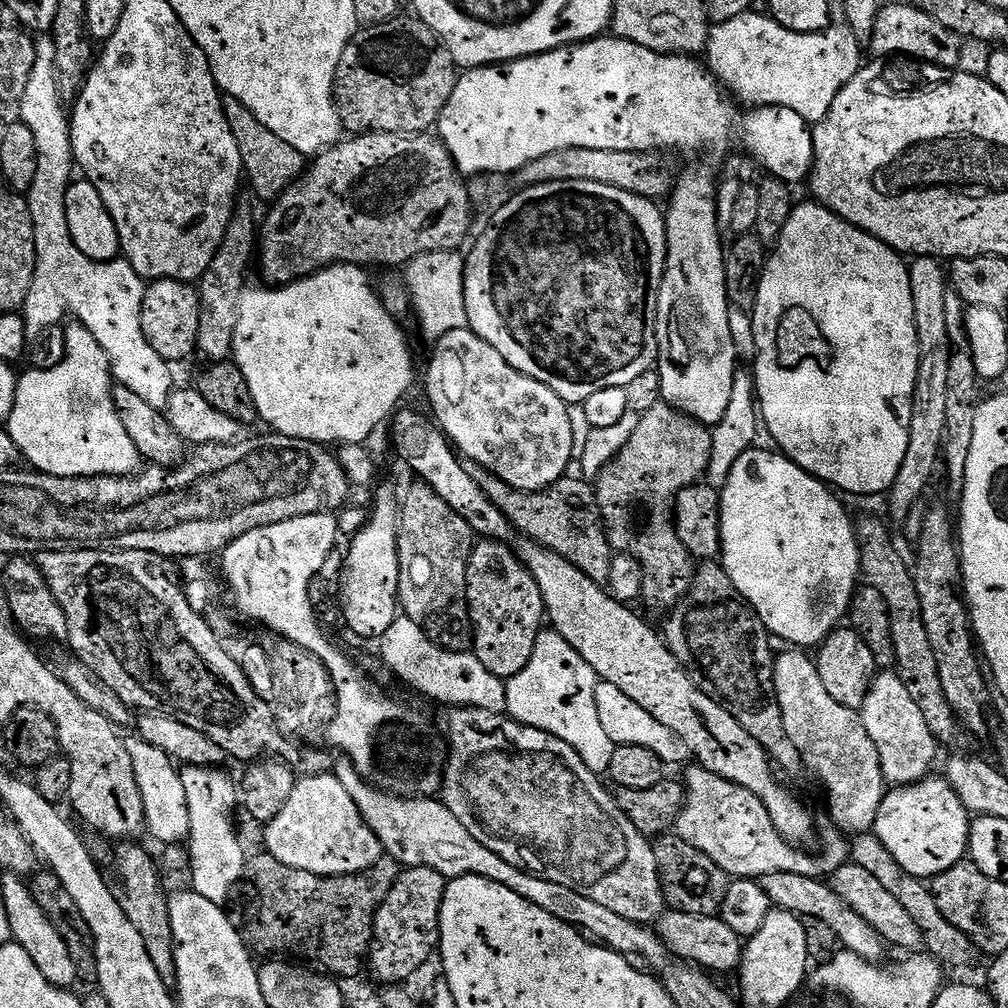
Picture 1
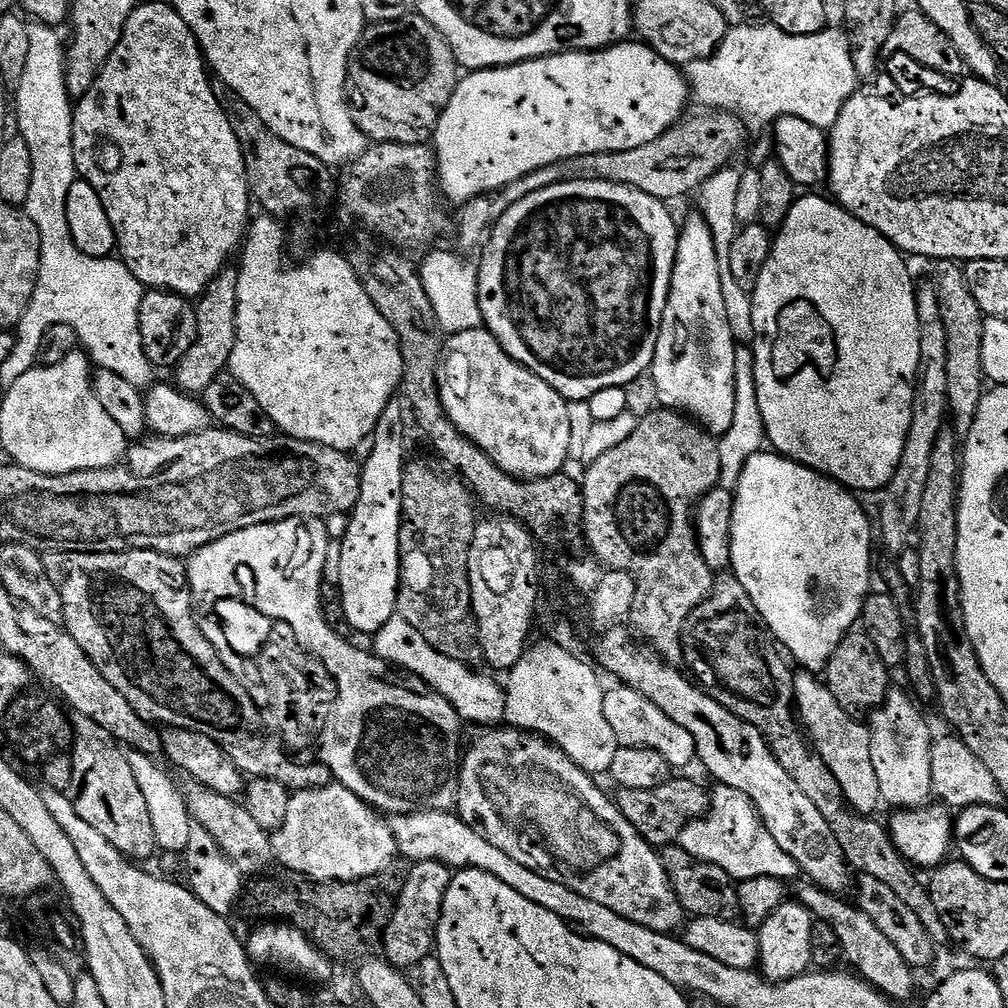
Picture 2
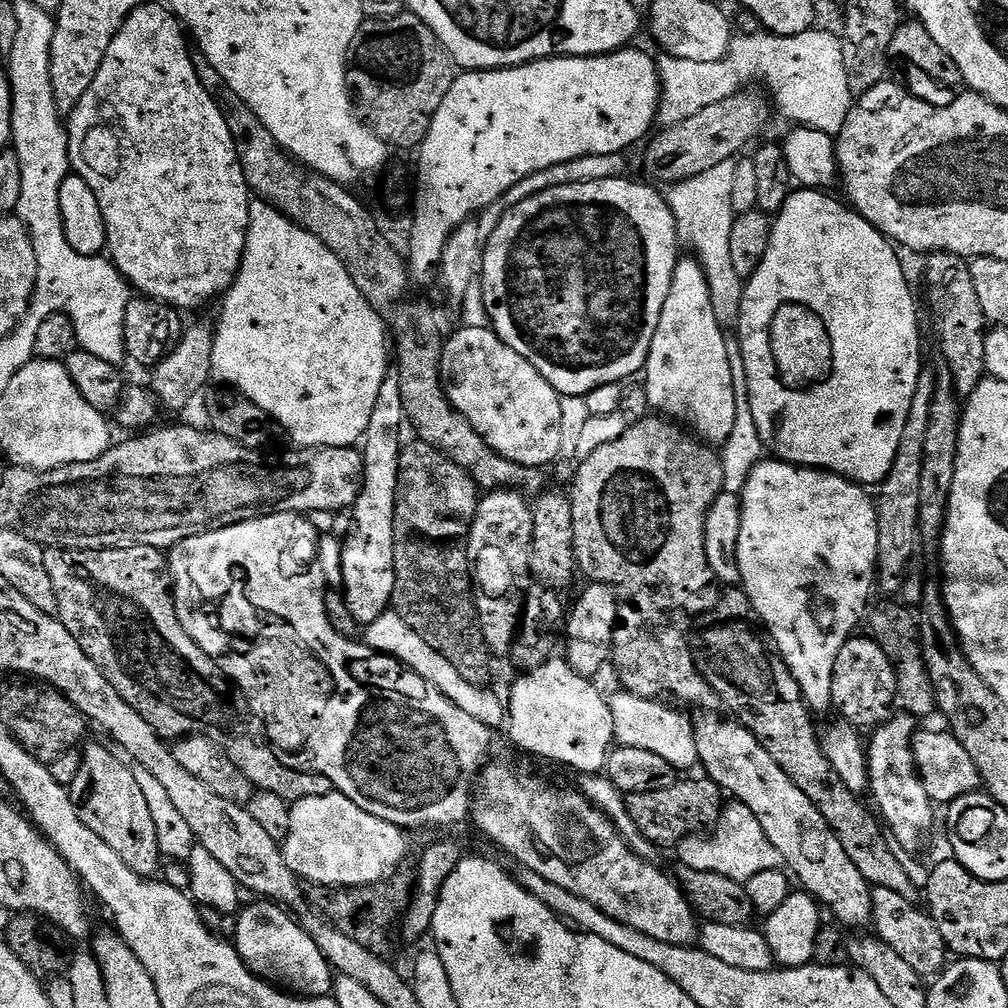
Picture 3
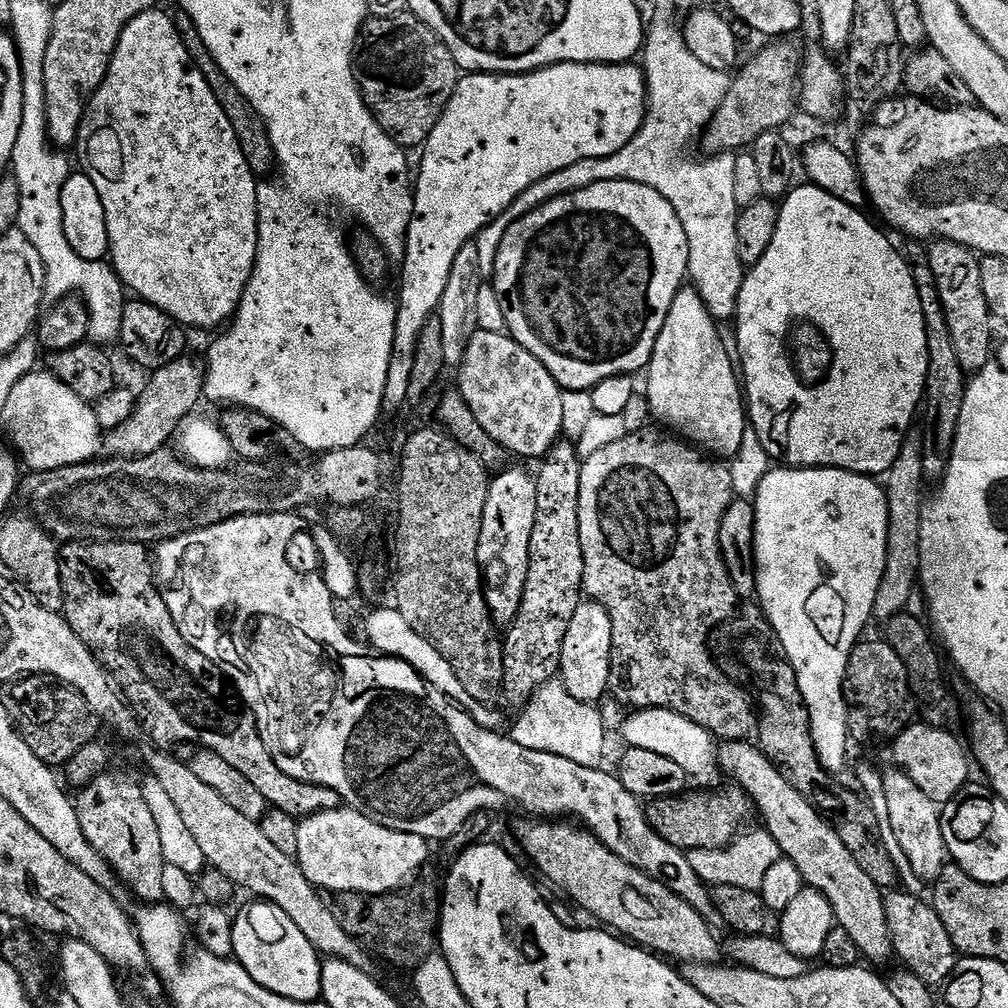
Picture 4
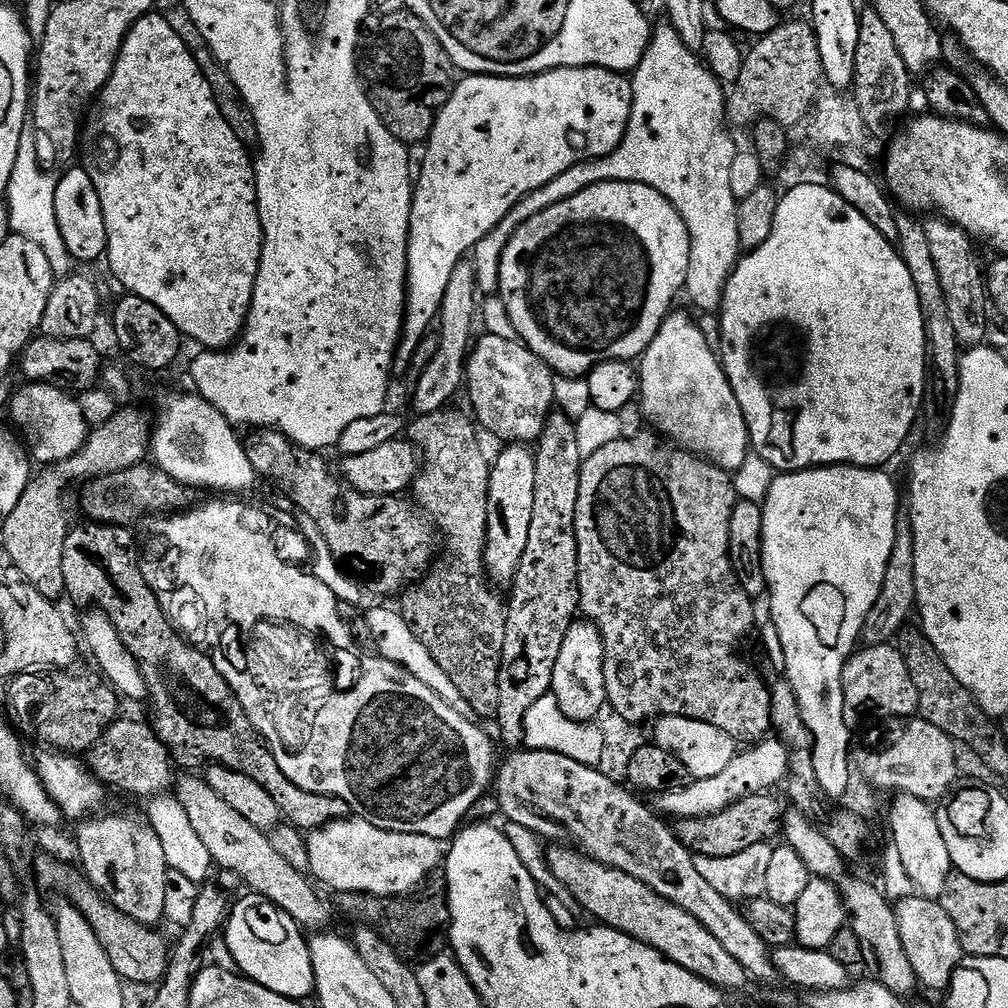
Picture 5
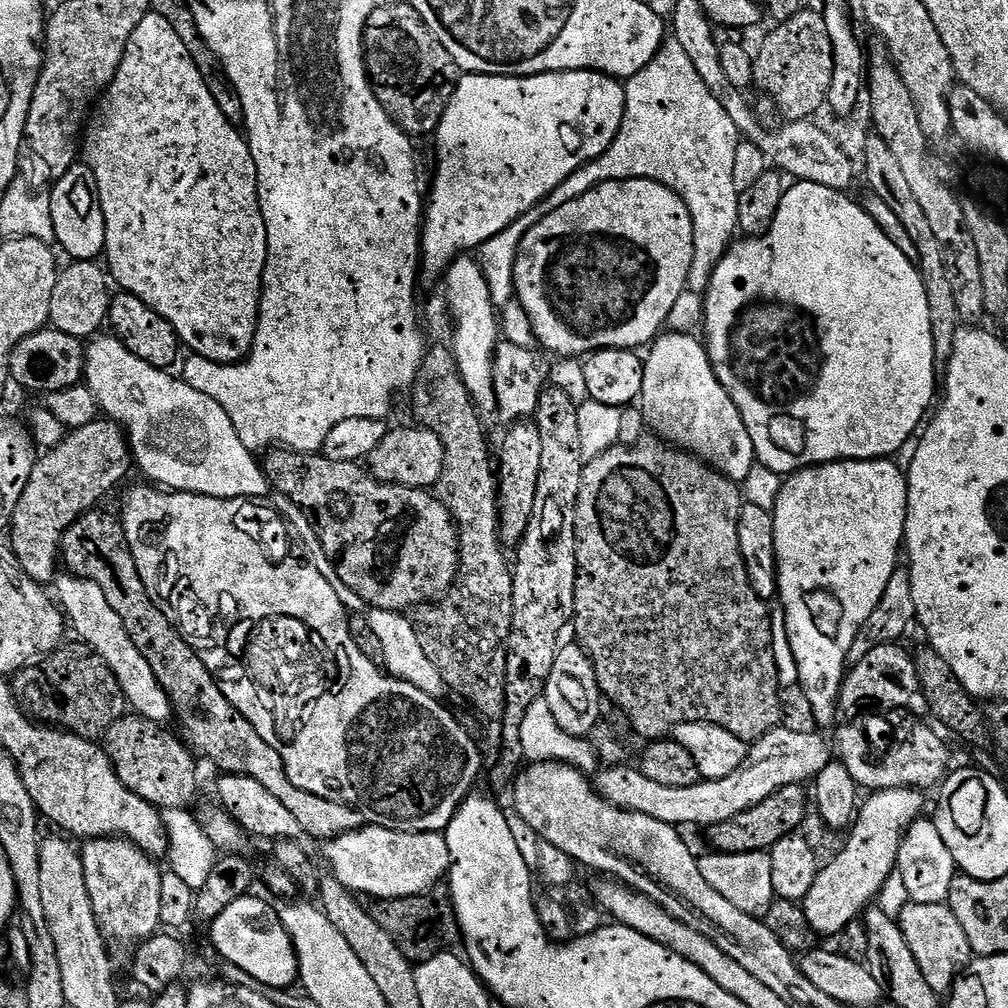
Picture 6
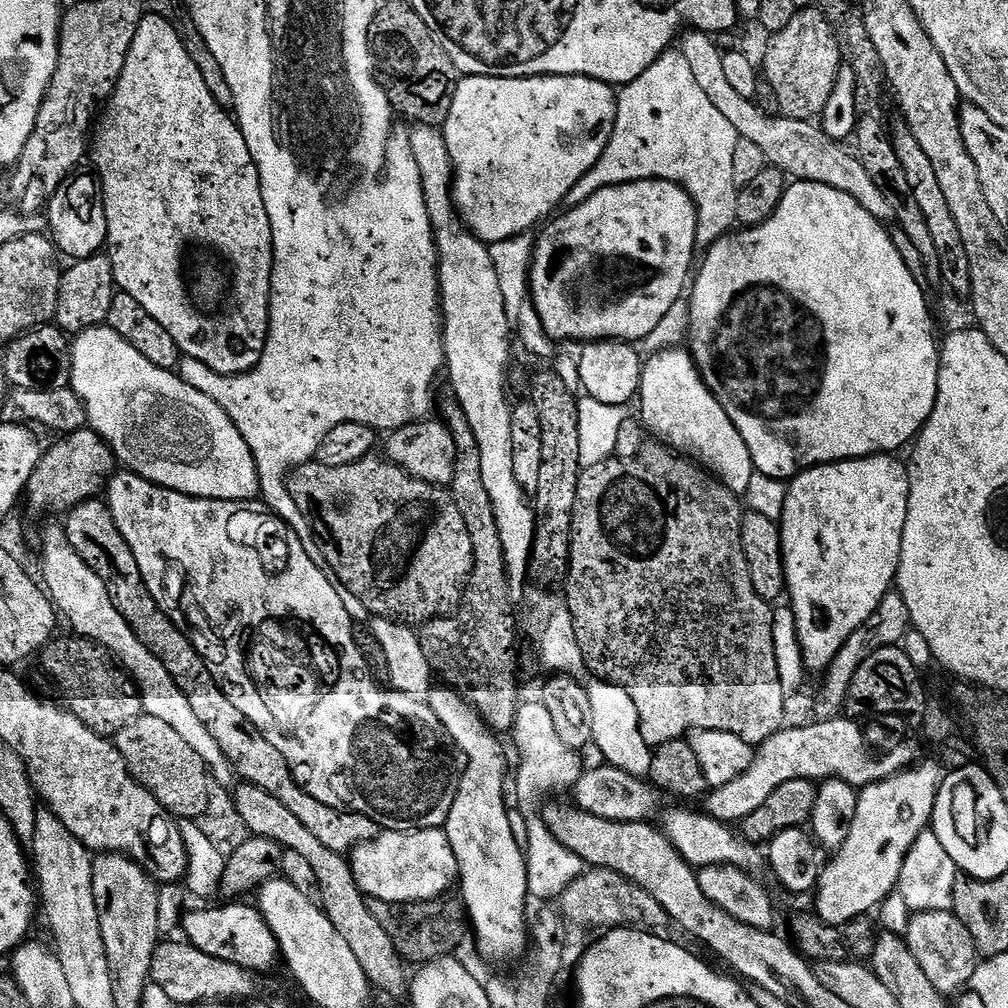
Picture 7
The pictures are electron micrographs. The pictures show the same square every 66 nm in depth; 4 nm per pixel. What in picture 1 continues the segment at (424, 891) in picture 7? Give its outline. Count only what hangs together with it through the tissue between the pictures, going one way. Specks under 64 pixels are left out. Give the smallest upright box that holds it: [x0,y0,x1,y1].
[264,774,382,874]

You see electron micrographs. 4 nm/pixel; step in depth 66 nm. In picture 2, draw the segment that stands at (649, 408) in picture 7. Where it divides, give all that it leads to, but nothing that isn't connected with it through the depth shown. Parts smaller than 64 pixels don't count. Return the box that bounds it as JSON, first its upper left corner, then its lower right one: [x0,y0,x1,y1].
[650,216,738,438]

